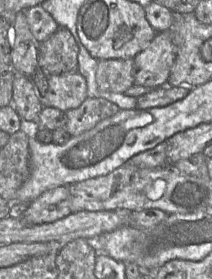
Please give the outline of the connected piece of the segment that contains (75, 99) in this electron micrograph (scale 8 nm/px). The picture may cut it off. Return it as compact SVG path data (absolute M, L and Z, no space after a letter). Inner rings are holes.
M77 72L49 76L49 85L43 106L64 112L78 108L88 98L87 80Z

